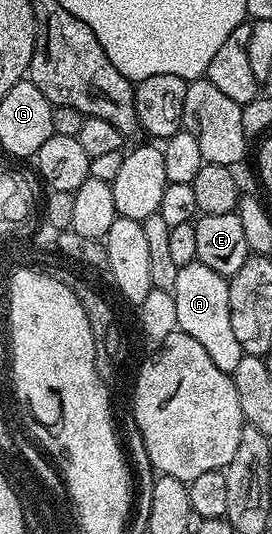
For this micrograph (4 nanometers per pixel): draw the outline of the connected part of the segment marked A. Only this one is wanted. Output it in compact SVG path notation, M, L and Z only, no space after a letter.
M196 260L178 266L176 287L172 292L176 303L176 323L179 330L192 335L192 339L196 339L196 343L200 343L204 351L208 351L212 363L216 363L220 371L232 375L244 354L232 331L232 315L228 303L229 286L227 278L221 277L216 271L212 271L212 267L204 267L204 263Z

